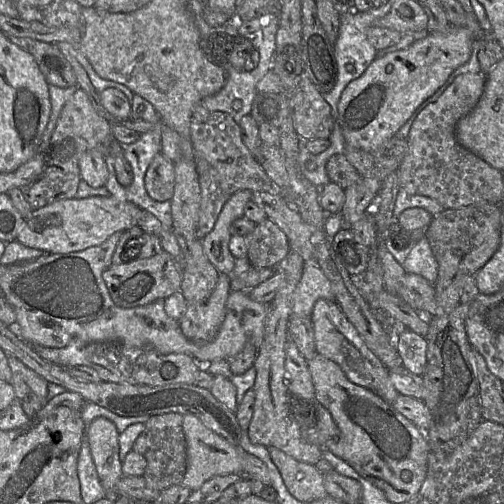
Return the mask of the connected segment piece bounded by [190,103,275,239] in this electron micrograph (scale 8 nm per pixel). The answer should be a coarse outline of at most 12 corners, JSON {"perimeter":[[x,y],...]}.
{"perimeter":[[194,108],[197,237],[242,189],[275,185],[230,114]]}

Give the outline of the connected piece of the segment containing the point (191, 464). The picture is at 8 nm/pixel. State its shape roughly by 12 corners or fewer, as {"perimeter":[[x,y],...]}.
{"perimeter":[[183,414],[187,467],[181,484],[215,476],[269,482],[266,465]]}

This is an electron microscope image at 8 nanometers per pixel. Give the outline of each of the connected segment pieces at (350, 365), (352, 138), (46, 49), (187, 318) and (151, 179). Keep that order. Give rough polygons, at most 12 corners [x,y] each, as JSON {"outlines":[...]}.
{"outlines":[[[334,301],[310,320],[317,353],[392,404],[423,400],[423,379],[388,369]],[[452,27],[376,57],[335,120],[371,153],[456,69],[473,34]],[[8,40],[34,57],[49,85],[78,87],[71,64],[55,44]],[[219,273],[203,303],[187,303],[179,325],[196,342],[214,338],[232,292]],[[161,152],[144,178],[149,196],[170,201],[175,164]]]}

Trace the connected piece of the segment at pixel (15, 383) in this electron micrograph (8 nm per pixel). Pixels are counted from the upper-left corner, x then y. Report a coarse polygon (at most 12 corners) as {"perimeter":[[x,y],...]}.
{"perimeter":[[7,354],[16,399],[49,398],[49,382]]}

